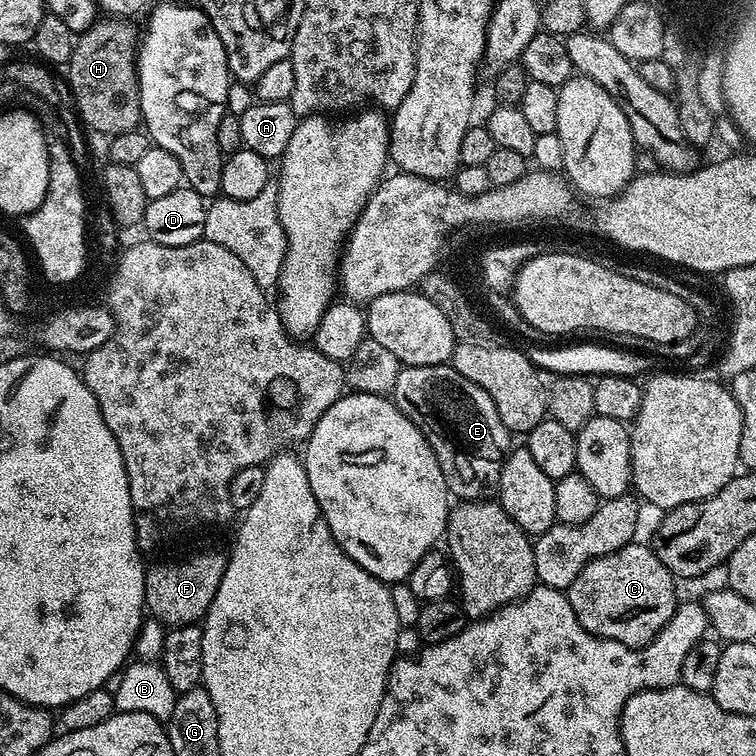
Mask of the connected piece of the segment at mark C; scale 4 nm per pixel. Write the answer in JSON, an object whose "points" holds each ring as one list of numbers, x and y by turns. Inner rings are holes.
{"points":[[633,542,614,550,614,554,594,558,566,589,570,606,587,632,638,649,672,621,678,603,677,581,672,572,666,570,655,547,640,543]]}

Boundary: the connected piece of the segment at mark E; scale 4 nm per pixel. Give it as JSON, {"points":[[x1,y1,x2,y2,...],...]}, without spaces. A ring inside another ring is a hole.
{"points":[[451,363,413,368,404,366,400,369,398,382,394,382,390,396,396,401,402,414,406,414,406,418,410,418,410,422,414,422,418,430,422,430,426,442,430,442,438,458,438,466,442,466,448,491,457,501,482,500,493,495,500,482,500,466,510,451,510,433,502,418,498,418,498,410,494,410,490,394,486,394,482,386,474,386,470,378,462,378,462,374,458,374]]}

